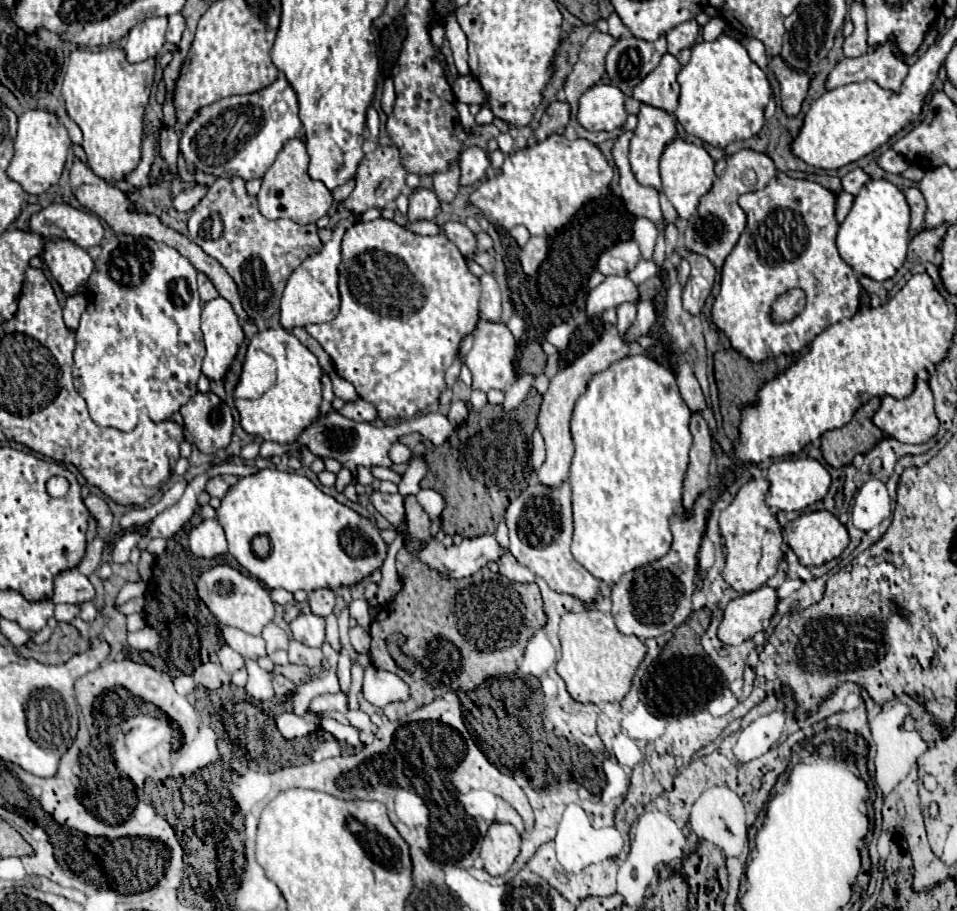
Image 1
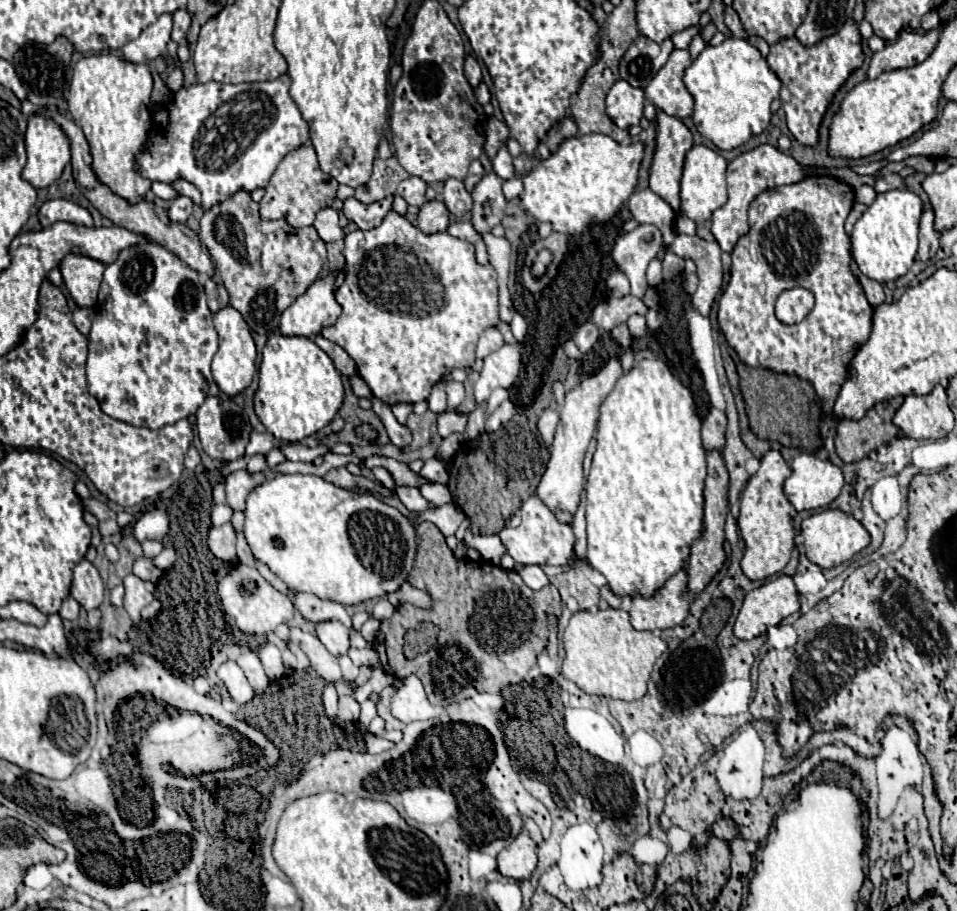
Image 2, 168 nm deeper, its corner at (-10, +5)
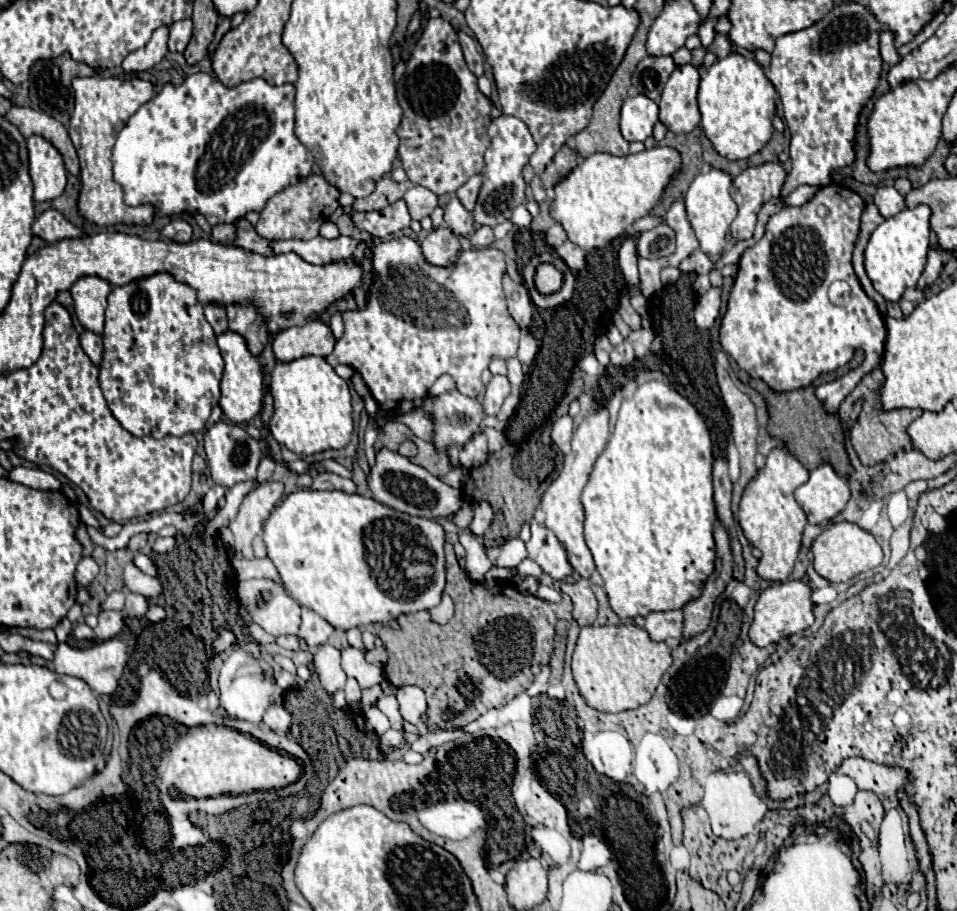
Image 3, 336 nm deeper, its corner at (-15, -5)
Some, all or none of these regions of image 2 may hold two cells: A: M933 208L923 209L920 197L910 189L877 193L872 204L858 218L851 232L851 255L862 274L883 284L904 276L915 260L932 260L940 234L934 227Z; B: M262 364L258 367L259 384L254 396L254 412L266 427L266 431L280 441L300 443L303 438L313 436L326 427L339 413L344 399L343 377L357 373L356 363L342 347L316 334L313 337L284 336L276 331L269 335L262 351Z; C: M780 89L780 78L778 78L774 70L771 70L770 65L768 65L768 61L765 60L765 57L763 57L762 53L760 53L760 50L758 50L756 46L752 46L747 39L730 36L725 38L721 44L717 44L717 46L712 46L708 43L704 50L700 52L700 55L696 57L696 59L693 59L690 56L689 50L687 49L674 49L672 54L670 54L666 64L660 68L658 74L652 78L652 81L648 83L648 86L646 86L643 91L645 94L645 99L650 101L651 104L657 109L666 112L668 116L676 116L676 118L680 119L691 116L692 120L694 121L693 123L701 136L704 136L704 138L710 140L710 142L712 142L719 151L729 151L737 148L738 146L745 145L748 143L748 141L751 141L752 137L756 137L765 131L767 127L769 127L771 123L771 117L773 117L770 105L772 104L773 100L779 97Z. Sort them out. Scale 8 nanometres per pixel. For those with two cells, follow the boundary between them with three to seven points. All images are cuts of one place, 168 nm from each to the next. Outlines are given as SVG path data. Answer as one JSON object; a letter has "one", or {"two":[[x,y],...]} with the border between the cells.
{"A":{"two":[[923,209],[918,223],[917,258]]},"B":{"two":[[311,337],[329,357],[335,369],[343,376]]},"C":{"two":[[693,59],[683,72],[682,77],[685,88],[693,99],[691,115]]}}

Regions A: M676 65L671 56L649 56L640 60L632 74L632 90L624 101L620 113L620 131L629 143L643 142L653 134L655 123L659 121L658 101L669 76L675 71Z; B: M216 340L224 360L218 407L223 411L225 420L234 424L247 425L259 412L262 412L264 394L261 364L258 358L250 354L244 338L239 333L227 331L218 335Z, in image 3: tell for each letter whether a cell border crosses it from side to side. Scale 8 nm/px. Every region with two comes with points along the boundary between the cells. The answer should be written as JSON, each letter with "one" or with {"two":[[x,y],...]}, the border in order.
{"A":{"two":[[635,93],[642,93],[657,103]]},"B":"one"}

